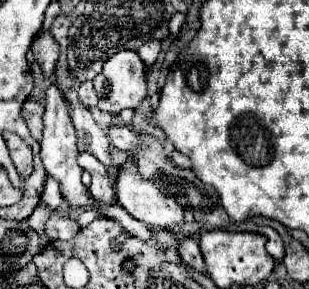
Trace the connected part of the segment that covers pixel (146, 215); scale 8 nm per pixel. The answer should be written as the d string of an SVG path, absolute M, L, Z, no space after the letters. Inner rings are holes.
M127 161L127 165L121 167L115 183L115 195L129 215L145 225L173 229L185 223L183 207L175 199L163 195L151 181L145 181L137 173L137 165L133 165L133 161Z

